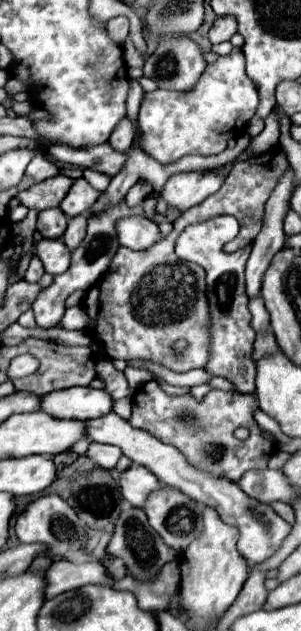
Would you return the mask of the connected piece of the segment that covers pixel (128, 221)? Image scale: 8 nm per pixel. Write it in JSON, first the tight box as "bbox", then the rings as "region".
{"bbox":[116,218,162,250],"region":[[[122,218],[116,228],[120,246],[126,246],[130,250],[148,250],[162,238],[158,224],[146,218]]]}

